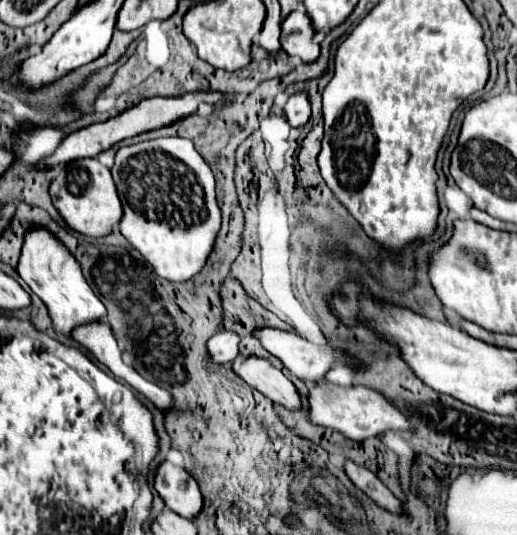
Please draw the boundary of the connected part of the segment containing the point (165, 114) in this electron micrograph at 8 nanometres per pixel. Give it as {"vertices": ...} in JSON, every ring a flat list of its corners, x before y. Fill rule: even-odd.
{"vertices":[[197,92,197,94,183,94,179,98,149,98,149,100,143,100,141,104,121,112,117,118,113,120,107,120,107,122,99,122,99,124,93,124,93,126,87,126,87,128,81,128,77,132,71,132,63,142,61,146,57,148,55,154,47,156,39,166,41,168,53,168,57,166,59,162,69,162,69,160,79,160,79,158,89,158,89,156,97,156,99,152,119,144,121,140,125,138,131,138,135,134,141,134,141,132,147,132,147,130,153,130,153,128,161,128,161,126,167,126,169,122,177,120,177,118,183,118,183,116,189,116,197,110,197,106,201,102,207,102,207,104,213,104,221,100,221,94,219,92]]}

